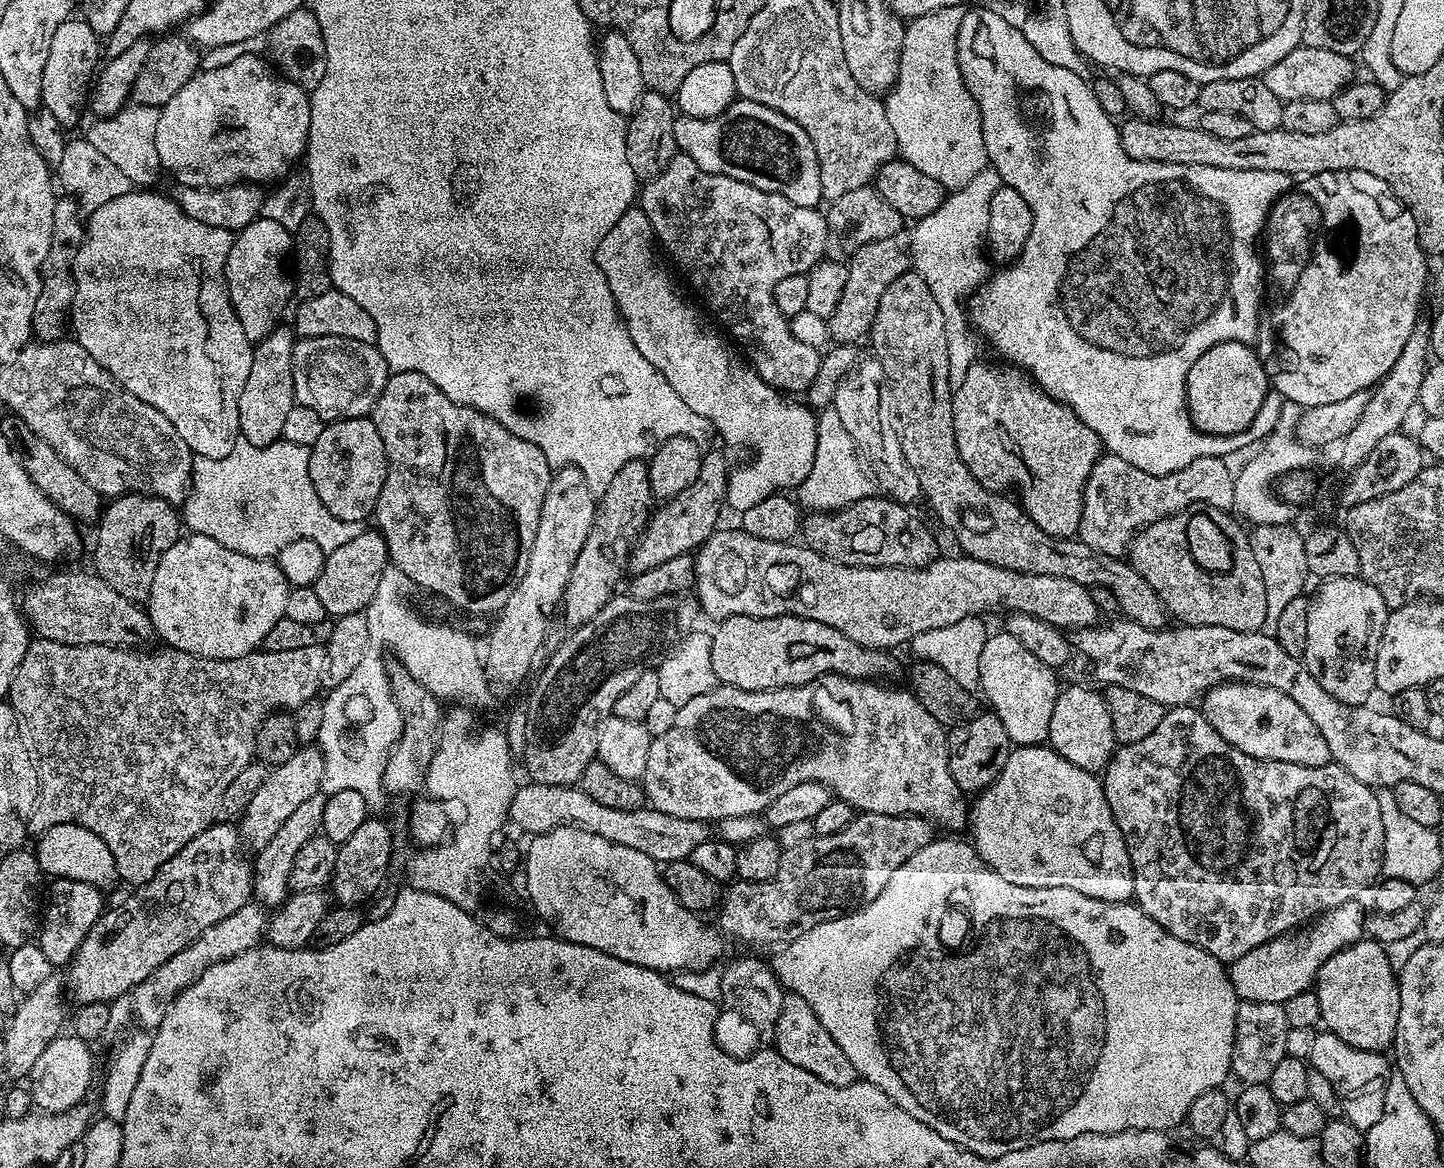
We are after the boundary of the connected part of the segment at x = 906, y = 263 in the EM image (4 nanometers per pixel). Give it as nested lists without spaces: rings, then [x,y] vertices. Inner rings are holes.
[[[900,231],[890,238],[882,238],[878,242],[870,242],[851,253],[848,265],[848,281],[846,290],[842,290],[842,298],[832,316],[827,317],[831,339],[836,344],[856,344],[872,331],[872,323],[878,314],[878,306],[882,302],[882,294],[894,278],[906,274],[913,267],[912,237],[907,231]]]

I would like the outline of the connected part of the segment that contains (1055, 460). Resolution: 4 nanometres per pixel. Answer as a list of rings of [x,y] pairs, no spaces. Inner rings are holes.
[[[974,362],[970,366],[970,370],[966,370],[966,378],[961,384],[955,385],[952,394],[952,425],[954,426],[954,438],[958,442],[958,446],[962,450],[968,448],[976,448],[976,457],[971,457],[969,468],[974,478],[978,478],[988,488],[993,490],[1004,490],[1007,484],[1016,483],[1020,487],[1019,499],[1022,501],[1022,507],[1027,512],[1028,517],[1032,519],[1037,526],[1046,534],[1051,536],[1059,536],[1067,538],[1067,536],[1076,536],[1080,531],[1080,523],[1082,522],[1082,510],[1084,509],[1084,487],[1090,478],[1090,474],[1094,470],[1096,461],[1102,455],[1102,445],[1100,435],[1094,430],[1090,430],[1090,426],[1086,426],[1086,422],[1082,422],[1082,418],[1078,416],[1075,410],[1069,404],[1064,404],[1061,400],[1056,400],[1053,396],[1048,395],[1027,371],[1017,368],[1008,362],[999,362],[1000,364],[980,364]]]

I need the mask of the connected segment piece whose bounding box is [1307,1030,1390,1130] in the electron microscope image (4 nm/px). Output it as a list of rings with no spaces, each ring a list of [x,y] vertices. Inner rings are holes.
[[[1320,1030],[1314,1038],[1314,1046],[1310,1050],[1307,1063],[1312,1070],[1322,1074],[1330,1082],[1330,1086],[1336,1092],[1336,1099],[1339,1100],[1339,1111],[1343,1119],[1361,1130],[1366,1130],[1374,1126],[1378,1118],[1382,1118],[1390,1075],[1390,1060],[1386,1057],[1387,1055],[1379,1052],[1350,1046],[1350,1042],[1342,1042],[1338,1034]]]

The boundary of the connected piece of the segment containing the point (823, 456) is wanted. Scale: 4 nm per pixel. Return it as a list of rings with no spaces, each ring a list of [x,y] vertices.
[[[829,406],[819,413],[816,429],[818,442],[814,454],[814,466],[810,466],[810,474],[806,474],[800,487],[795,489],[794,496],[799,507],[809,513],[835,512],[838,508],[844,508],[860,500],[862,495],[860,463],[862,464],[862,460],[858,455],[855,442],[850,438],[850,434],[846,434],[846,426],[842,426],[835,407]]]

